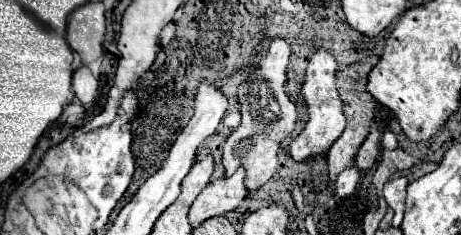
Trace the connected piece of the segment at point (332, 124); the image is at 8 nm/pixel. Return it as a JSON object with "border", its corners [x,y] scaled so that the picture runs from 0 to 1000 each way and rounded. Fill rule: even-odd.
{"border":[[[692,204],[675,255],[670,255],[670,281],[666,281],[666,315],[662,315],[662,349],[657,349],[657,417],[666,434],[666,485],[670,485],[670,511],[657,545],[657,562],[631,596],[627,613],[627,655],[653,689],[653,681],[666,681],[683,655],[701,655],[718,630],[718,613],[740,579],[740,562],[748,553],[748,485],[744,485],[744,426],[735,409],[735,383],[727,366],[727,340],[731,340],[731,264],[727,247],[714,230],[714,213],[705,204]]]}

